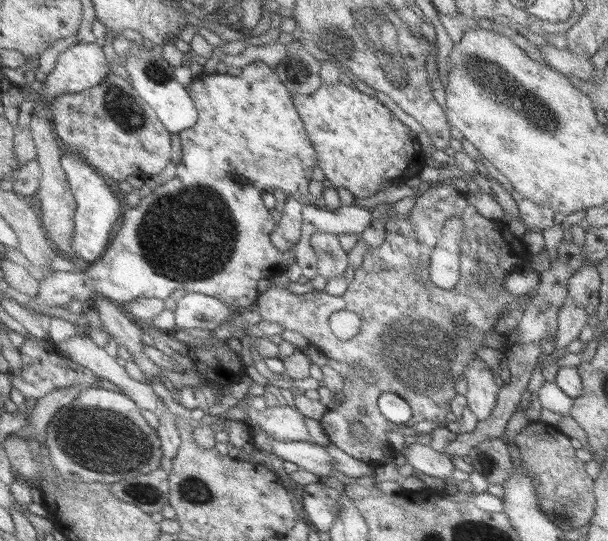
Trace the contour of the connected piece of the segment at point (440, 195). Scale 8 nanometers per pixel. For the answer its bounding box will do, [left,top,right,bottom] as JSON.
[254,185,524,465]

